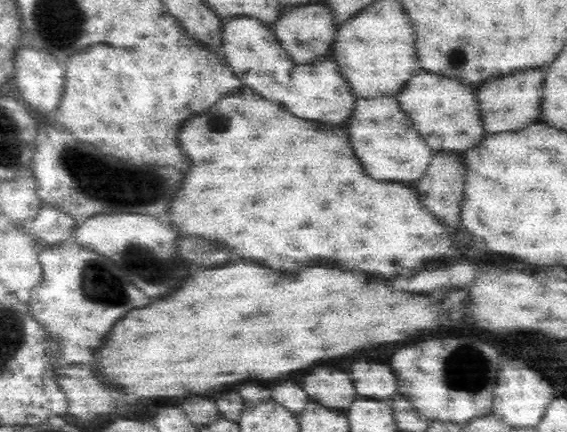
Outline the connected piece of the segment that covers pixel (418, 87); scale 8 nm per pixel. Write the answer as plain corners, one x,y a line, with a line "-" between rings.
424,70
413,76
398,96
404,101
404,108
412,113
421,134
425,134
425,139
435,150
466,150
480,144
489,133
484,109
480,106
481,84
482,81
471,81
467,77

